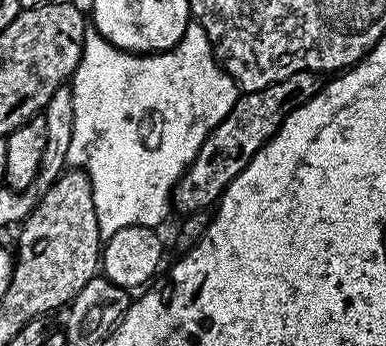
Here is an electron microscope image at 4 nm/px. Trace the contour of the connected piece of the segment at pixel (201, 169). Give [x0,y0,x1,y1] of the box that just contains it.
[171,72,322,214]

